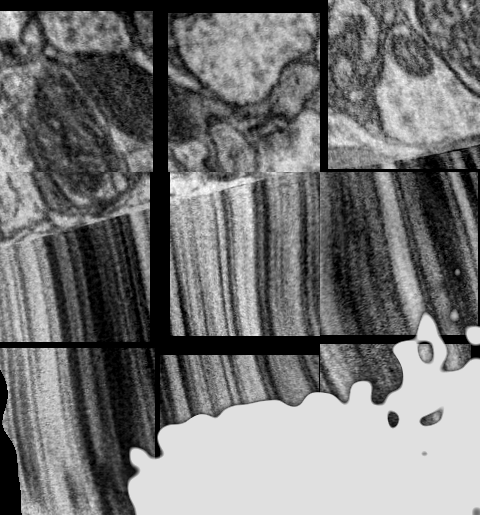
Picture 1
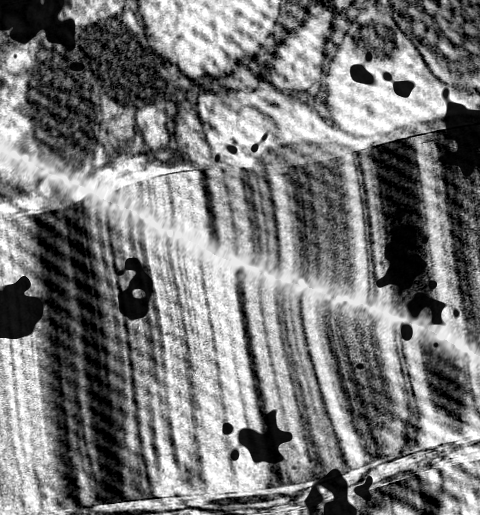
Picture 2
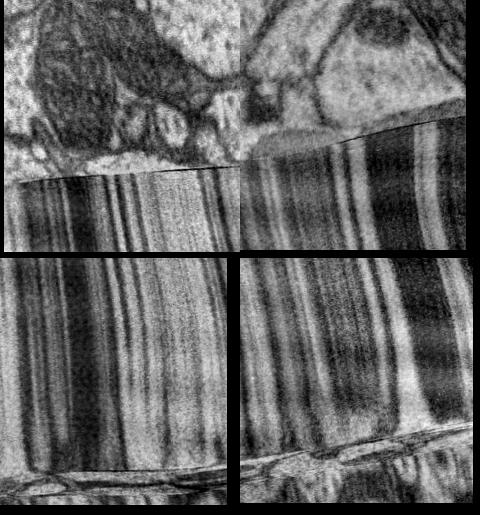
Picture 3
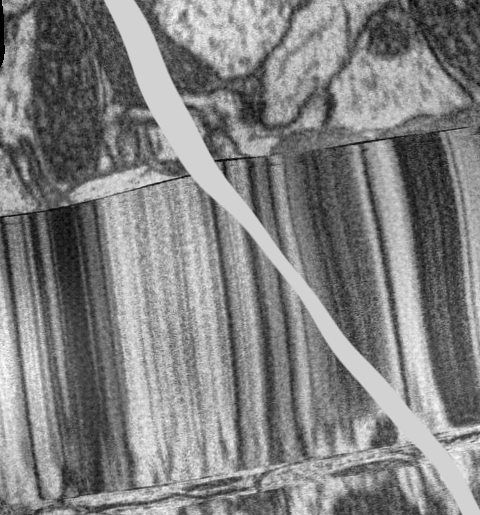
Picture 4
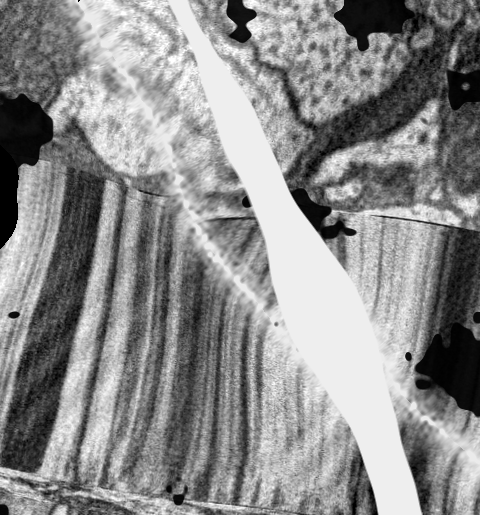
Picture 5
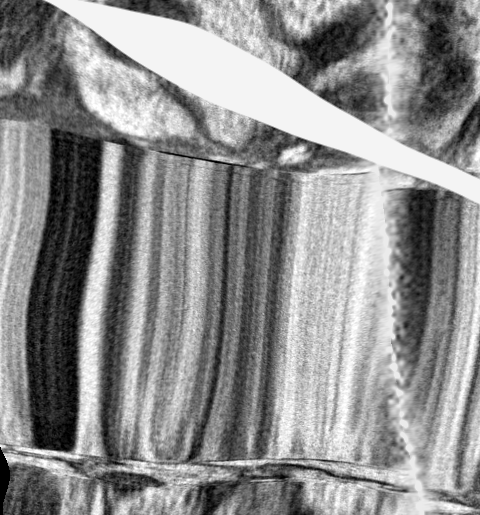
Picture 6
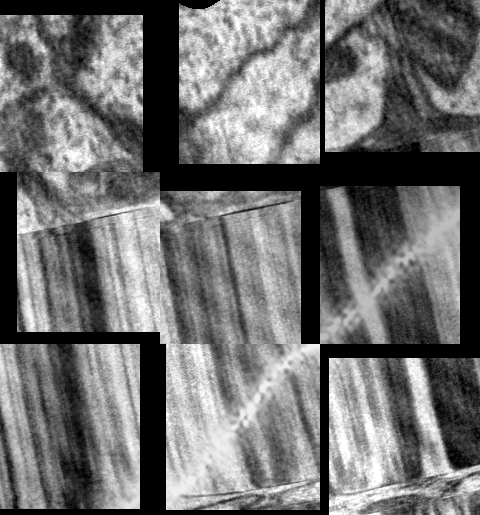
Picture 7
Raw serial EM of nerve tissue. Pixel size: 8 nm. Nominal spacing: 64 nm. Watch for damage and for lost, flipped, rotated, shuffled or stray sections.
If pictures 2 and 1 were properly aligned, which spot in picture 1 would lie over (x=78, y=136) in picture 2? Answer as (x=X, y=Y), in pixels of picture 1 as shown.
(x=96, y=171)

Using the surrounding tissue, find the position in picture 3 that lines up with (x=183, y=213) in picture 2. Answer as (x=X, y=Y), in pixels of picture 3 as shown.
(x=198, y=207)

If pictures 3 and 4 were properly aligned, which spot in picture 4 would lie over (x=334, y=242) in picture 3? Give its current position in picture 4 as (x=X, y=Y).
(x=357, y=239)

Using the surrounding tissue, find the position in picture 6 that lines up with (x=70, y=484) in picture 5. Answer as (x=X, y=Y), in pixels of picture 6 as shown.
(x=104, y=458)

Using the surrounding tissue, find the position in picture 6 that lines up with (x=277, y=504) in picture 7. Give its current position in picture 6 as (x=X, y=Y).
(x=244, y=478)

